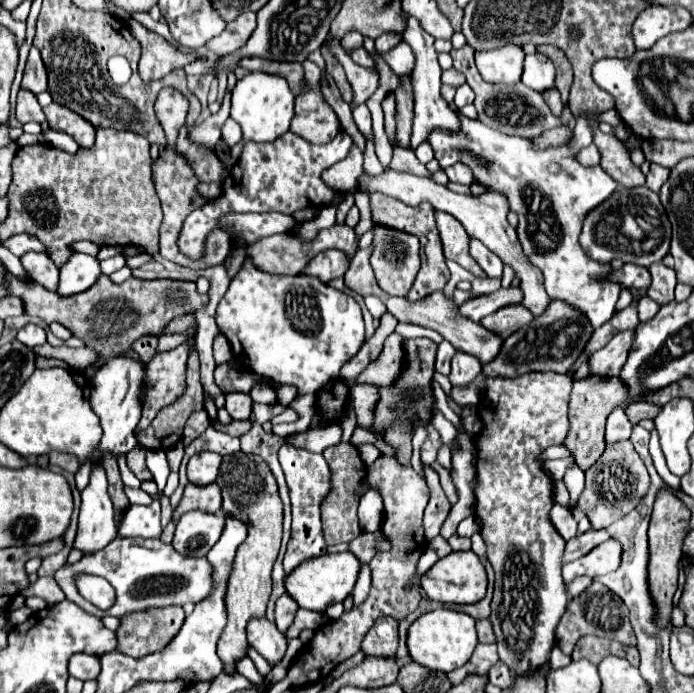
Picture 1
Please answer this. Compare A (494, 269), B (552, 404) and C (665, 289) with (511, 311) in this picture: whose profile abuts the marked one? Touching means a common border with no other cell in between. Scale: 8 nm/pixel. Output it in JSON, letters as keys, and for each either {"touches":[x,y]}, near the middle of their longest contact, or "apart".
{"A":"apart","B":"apart","C":"apart"}

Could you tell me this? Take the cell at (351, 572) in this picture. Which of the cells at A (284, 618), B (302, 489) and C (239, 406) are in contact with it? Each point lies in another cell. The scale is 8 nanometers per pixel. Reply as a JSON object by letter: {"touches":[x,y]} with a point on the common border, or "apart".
{"A":{"touches":[292,598]},"B":{"touches":[304,562]},"C":"apart"}

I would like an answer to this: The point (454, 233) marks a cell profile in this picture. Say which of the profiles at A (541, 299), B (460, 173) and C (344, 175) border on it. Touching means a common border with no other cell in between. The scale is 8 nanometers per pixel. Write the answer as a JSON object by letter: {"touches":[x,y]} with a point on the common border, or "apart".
{"A":{"touches":[455,218]},"B":"apart","C":"apart"}

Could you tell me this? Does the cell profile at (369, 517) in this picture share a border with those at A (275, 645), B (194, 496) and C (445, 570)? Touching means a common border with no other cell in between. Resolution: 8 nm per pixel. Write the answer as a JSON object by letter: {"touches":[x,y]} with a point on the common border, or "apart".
{"A":"apart","B":"apart","C":"apart"}

